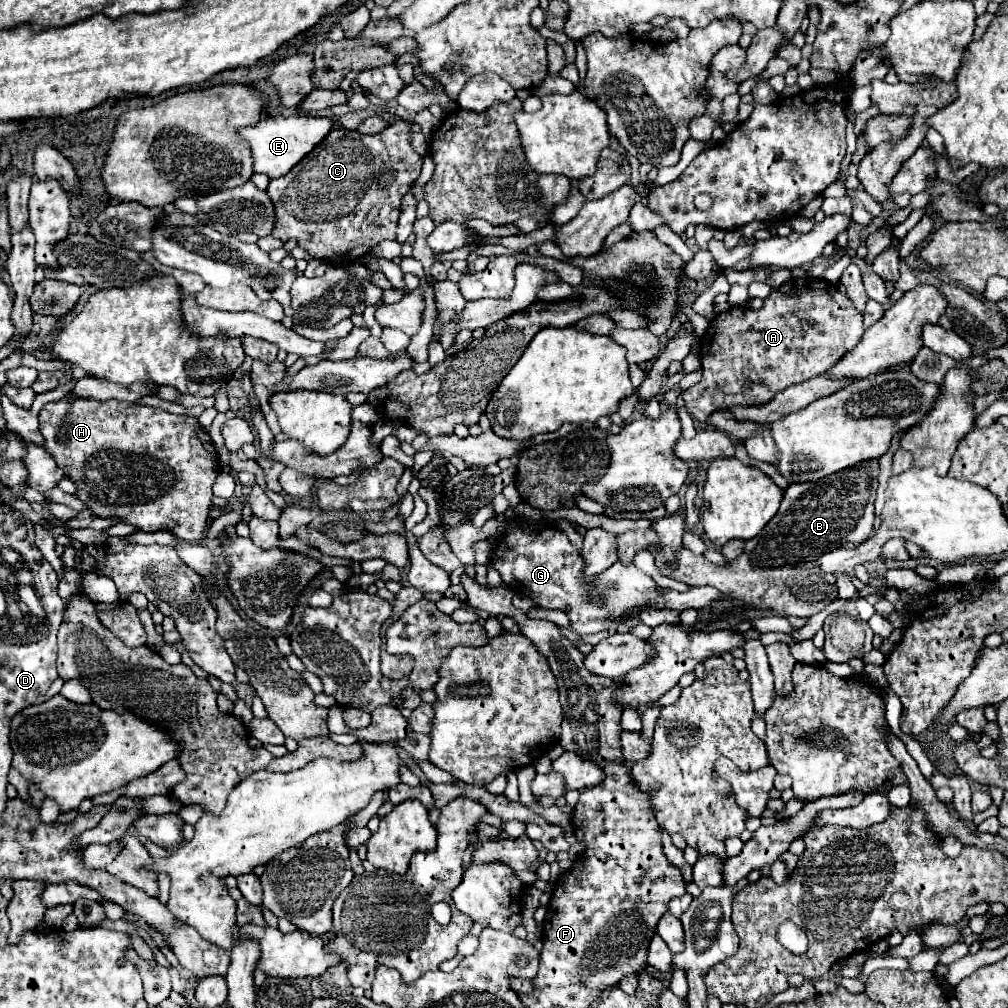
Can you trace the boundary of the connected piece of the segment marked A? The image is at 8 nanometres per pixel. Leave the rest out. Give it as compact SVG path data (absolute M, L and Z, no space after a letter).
M792 277L764 299L762 309L754 311L748 307L730 307L728 311L712 319L708 331L700 339L704 377L694 387L682 391L684 405L688 413L700 423L706 423L710 415L720 409L730 409L736 405L764 405L772 401L774 395L782 389L830 371L844 353L858 345L862 333L862 315L854 309L848 295L840 293L838 287L826 283L824 279Z

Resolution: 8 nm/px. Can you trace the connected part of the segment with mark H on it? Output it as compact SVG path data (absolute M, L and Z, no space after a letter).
M62 397L60 401L54 401L54 403L46 403L38 415L38 421L40 421L40 431L46 439L46 451L50 455L54 455L56 463L60 465L60 469L66 471L66 477L72 479L78 487L78 497L90 507L90 511L96 515L96 517L120 517L124 519L126 523L132 523L136 527L140 527L142 531L160 531L160 529L166 529L166 531L172 531L178 539L184 539L188 543L194 543L194 541L200 541L204 537L204 531L208 527L208 511L212 507L212 485L220 473L220 459L218 459L218 451L210 439L210 435L200 427L198 419L196 417L186 417L186 415L172 415L164 409L158 409L158 407L148 407L148 405L140 405L140 403L126 403L126 401L90 401L86 397Z

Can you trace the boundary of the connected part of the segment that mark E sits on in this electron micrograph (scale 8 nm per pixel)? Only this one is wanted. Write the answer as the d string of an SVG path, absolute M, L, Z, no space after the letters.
M290 115L290 117L262 117L258 125L254 127L242 127L238 129L240 137L246 139L252 147L252 157L254 157L254 171L264 173L270 179L282 177L290 173L306 153L314 149L320 141L326 139L330 129L334 127L334 121L330 117L312 117L312 115Z

